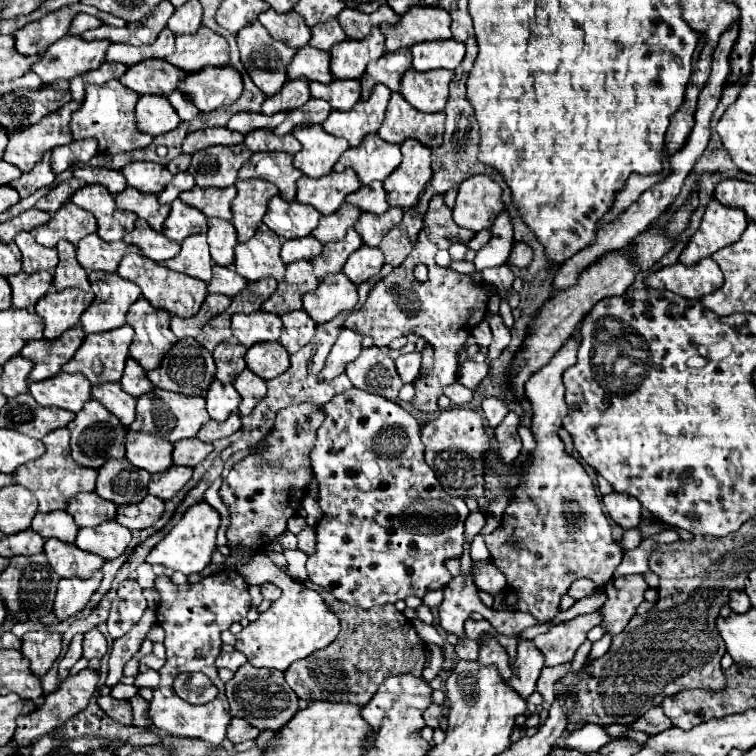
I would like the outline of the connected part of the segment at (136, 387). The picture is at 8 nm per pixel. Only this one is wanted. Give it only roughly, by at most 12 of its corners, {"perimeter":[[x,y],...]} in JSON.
{"perimeter":[[127,358],[123,378],[127,394],[139,398],[153,390],[145,370]]}

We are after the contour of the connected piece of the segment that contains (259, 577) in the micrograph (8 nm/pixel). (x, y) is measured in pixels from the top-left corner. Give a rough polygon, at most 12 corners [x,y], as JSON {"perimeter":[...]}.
{"perimeter":[[259,554],[237,568],[282,594],[235,648],[257,668],[287,670],[337,638],[319,592]]}

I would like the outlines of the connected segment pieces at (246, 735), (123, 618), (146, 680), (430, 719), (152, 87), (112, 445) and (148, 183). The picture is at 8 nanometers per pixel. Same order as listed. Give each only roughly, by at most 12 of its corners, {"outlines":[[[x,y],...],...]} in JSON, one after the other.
{"outlines":[[[233,718],[227,738],[237,744],[257,738],[257,728]],[[121,582],[107,618],[111,638],[143,616],[141,586]],[[147,670],[135,678],[135,686],[155,688],[159,684],[159,672]],[[431,704],[423,714],[427,726],[439,728],[445,706]],[[149,58],[119,82],[143,94],[169,96],[185,72]],[[97,400],[69,422],[71,456],[125,458],[125,426]],[[131,162],[129,186],[159,194],[173,178],[163,164]]]}

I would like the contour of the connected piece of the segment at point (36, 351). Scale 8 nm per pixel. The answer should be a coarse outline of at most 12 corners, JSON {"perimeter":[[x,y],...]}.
{"perimeter":[[81,326],[55,340],[29,342],[21,356],[35,366],[29,382],[61,372],[85,338]]}

